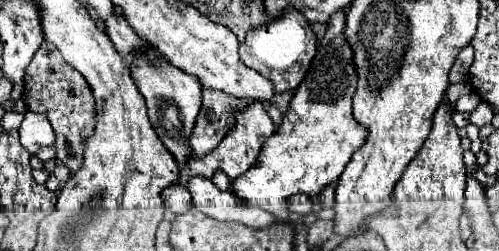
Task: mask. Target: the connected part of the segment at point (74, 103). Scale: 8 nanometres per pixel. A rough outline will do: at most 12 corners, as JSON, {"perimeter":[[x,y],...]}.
{"perimeter":[[52,43],[28,65],[22,97],[44,113],[76,173],[96,125],[88,81]]}

